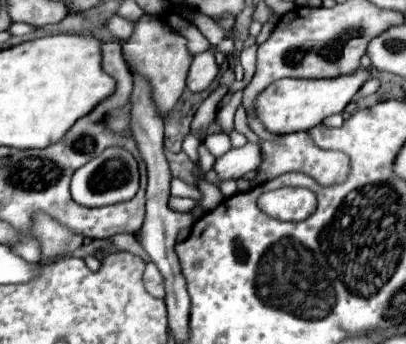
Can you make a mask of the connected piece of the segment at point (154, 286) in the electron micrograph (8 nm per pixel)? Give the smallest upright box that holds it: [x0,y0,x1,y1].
[144,263,166,299]

